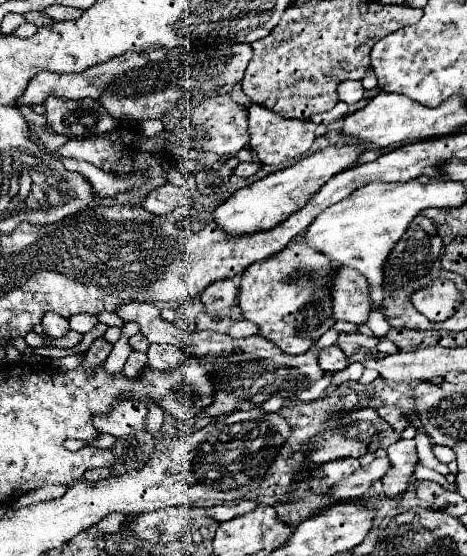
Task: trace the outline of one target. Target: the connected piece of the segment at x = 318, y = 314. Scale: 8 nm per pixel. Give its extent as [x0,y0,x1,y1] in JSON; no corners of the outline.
[238,237,334,355]

